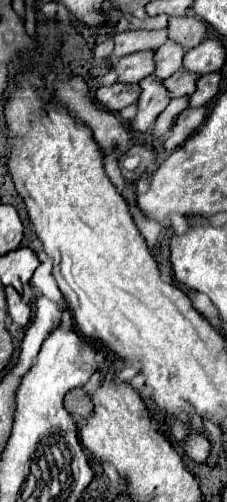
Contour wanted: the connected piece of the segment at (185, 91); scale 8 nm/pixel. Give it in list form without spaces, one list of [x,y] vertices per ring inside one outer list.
[[[179,69],[177,73],[173,73],[169,79],[165,79],[165,87],[169,87],[173,97],[181,97],[181,95],[191,95],[195,91],[199,75],[197,73],[189,73],[187,69]]]

